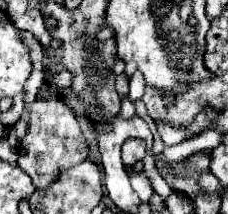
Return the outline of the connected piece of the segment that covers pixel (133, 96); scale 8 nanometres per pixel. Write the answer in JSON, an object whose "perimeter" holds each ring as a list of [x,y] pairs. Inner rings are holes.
{"perimeter":[[[135,71],[131,75],[131,81],[129,81],[129,99],[131,101],[137,101],[143,97],[143,89],[145,89],[145,79],[143,79],[143,73],[141,71]]]}

